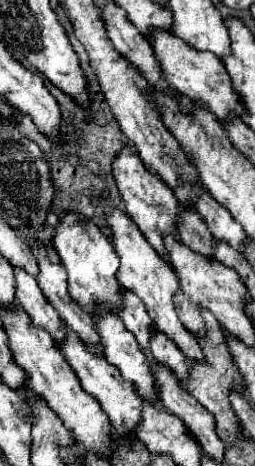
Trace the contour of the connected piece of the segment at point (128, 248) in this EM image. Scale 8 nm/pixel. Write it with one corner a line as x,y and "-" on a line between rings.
107,210
107,212
109,212
109,226
113,232
113,240
115,240
115,250
121,258
121,268
117,274
119,284
125,290
135,292
141,298
141,302
145,304
145,308
147,308
149,316
153,318
159,332
163,332
169,340
173,340
177,344
177,348
183,350
183,354
189,360
201,362
201,358
203,358
201,346
199,346
197,338
185,330
185,326
177,318
177,312
173,306
173,296
179,290
179,278
177,278
175,270
153,250
153,246
149,242
145,242
145,236
129,220
129,216
125,212
121,212
121,210

